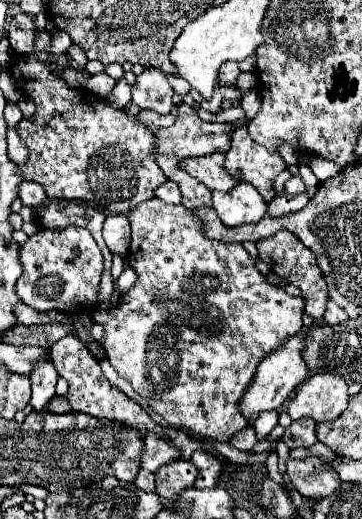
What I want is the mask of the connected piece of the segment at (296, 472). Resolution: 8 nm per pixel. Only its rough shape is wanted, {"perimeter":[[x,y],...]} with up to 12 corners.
{"perimeter":[[315,456],[289,460],[287,474],[309,500],[331,496],[341,478]]}

